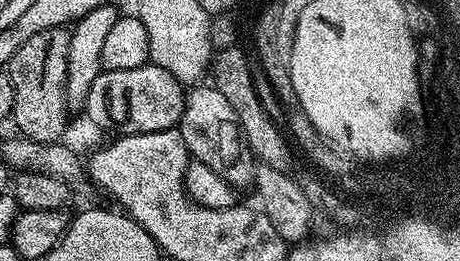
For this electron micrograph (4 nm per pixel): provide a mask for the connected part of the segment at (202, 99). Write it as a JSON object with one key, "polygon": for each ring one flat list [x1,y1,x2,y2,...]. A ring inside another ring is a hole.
{"polygon":[[212,85,195,86,186,96,186,108,182,114,180,130,182,140,186,142,187,152,197,162,220,173,220,177,224,177,224,181,233,184,236,189,249,188,253,184,256,160,250,148,246,146,236,113,232,105,228,105,224,93,220,93]]}

